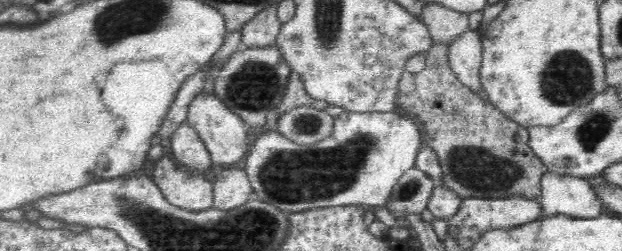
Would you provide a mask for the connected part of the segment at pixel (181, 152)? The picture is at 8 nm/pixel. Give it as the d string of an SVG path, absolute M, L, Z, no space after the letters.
M187 121L183 123L171 136L174 158L192 170L200 172L208 170L212 166L212 162L206 145Z

